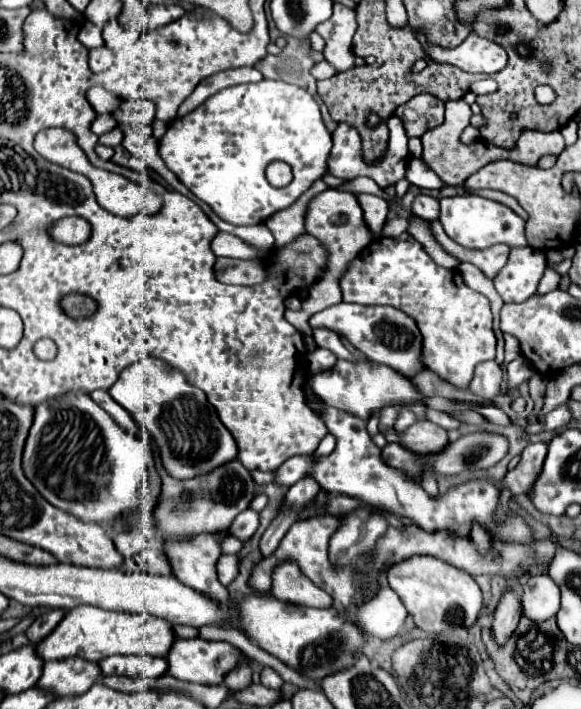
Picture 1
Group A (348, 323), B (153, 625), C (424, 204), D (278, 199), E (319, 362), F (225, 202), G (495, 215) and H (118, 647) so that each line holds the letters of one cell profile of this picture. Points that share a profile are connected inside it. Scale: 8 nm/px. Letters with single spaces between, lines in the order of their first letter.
A
B H
C
D F
E
G

